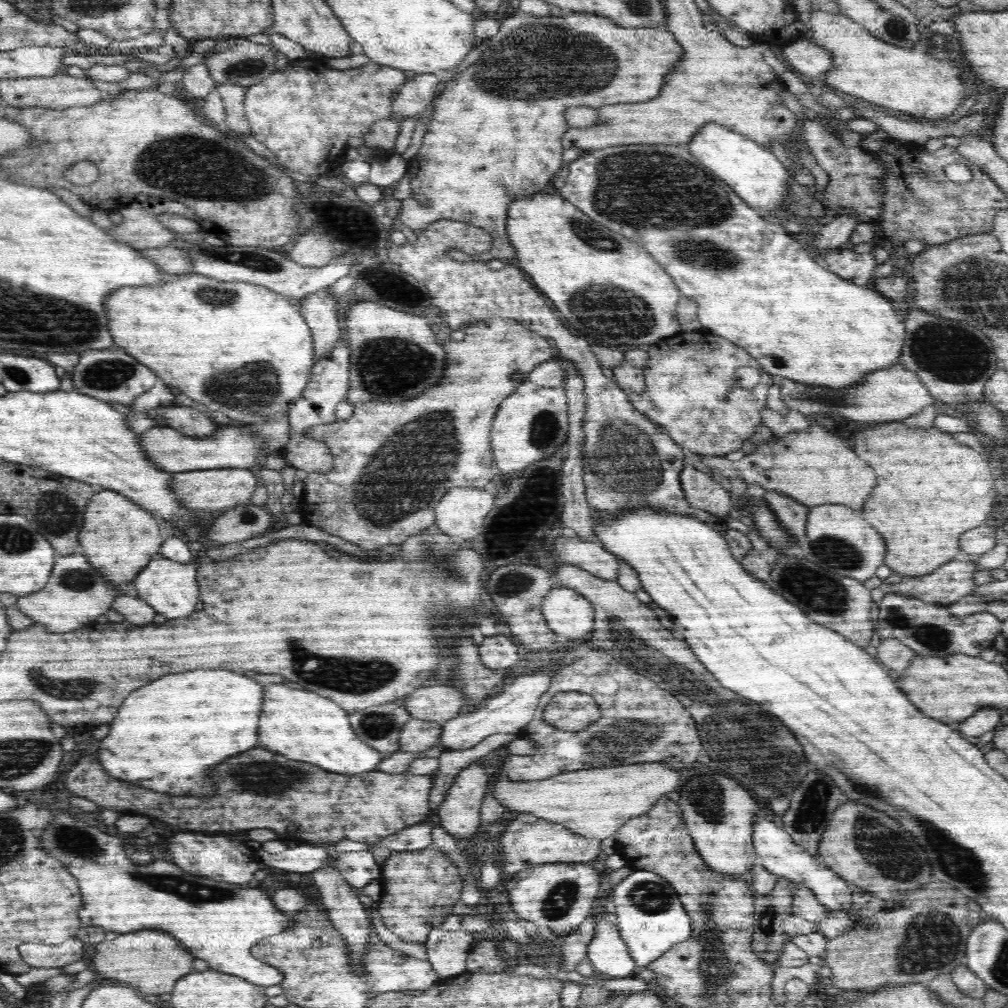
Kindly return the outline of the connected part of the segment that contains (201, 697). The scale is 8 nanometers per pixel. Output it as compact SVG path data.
M192 670L184 674L168 674L142 690L134 690L130 698L118 710L116 720L112 722L112 732L102 740L98 750L98 760L118 780L166 792L174 796L204 796L212 794L212 784L206 778L208 768L222 762L228 756L246 752L258 746L258 722L262 714L264 688L238 672L228 670Z

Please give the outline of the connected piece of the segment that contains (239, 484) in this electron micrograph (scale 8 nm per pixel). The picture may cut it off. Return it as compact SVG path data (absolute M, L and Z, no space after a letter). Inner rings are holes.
M210 469L172 473L172 491L180 498L180 503L196 512L208 514L212 511L226 511L238 505L250 503L256 490L258 475L250 469ZM192 492L192 494L190 494ZM196 492L196 494L194 494Z

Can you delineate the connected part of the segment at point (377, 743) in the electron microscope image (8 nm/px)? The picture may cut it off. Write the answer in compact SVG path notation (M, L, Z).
M386 703L349 713L348 720L362 742L388 756L401 750L401 730L412 720L412 715L404 705Z

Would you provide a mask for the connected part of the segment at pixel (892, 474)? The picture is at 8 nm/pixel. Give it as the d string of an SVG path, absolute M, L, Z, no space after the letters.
M888 422L888 424L880 424L876 426L874 430L864 430L856 436L854 440L854 452L866 460L874 470L876 470L876 476L878 476L878 486L872 494L872 498L866 502L864 506L864 516L866 520L870 522L870 526L874 526L874 531L877 531L878 534L882 535L884 541L886 542L886 554L883 564L890 568L892 572L898 572L902 574L903 578L916 578L916 576L926 576L930 572L936 571L940 566L946 565L948 562L954 561L956 554L961 552L960 549L960 538L962 534L965 534L968 530L976 528L978 526L986 525L993 521L992 506L996 502L996 487L994 487L994 478L991 473L991 465L988 466L986 459L982 458L978 452L974 452L972 448L968 446L962 446L958 444L950 434L944 434L936 428L932 430L910 430L906 428L902 422Z

